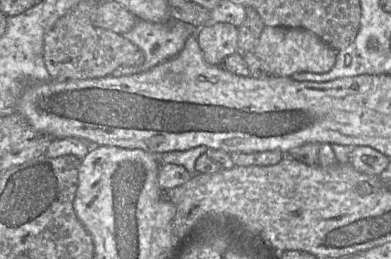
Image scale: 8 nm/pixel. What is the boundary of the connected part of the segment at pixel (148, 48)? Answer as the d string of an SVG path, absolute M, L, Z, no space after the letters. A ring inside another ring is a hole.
M138 19L129 32L121 35L142 50L145 60L139 66L120 67L111 75L122 77L150 70L177 56L183 50L186 40L191 35L196 36L196 32L196 28L182 21L159 24Z

